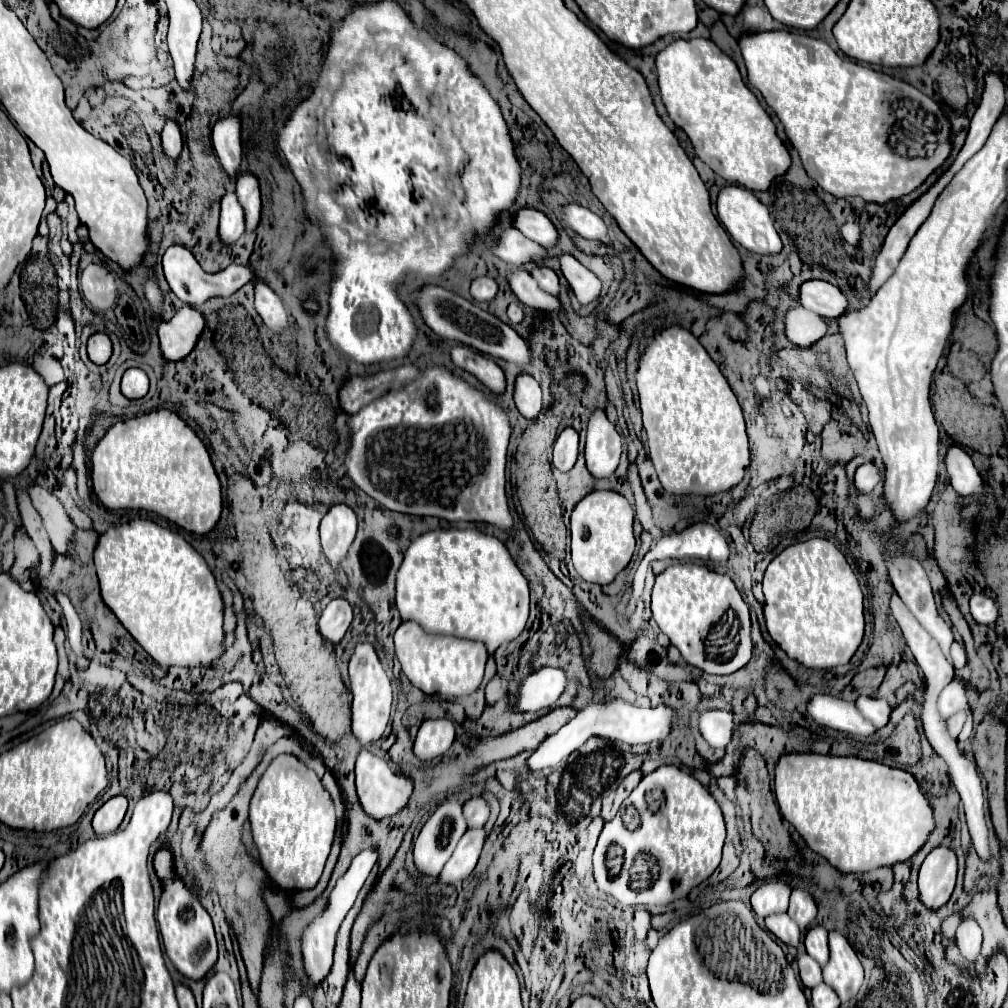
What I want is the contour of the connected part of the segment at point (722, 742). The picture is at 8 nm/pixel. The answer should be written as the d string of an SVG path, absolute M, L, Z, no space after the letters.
M726 710L702 712L698 718L698 728L700 728L702 738L712 748L726 748L726 744L732 738L732 728L734 728L732 712L726 712Z

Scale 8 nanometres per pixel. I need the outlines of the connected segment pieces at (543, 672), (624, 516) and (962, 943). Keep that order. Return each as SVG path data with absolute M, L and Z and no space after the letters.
M538 668L522 680L512 710L536 712L540 708L550 708L564 692L564 686L566 676L560 668Z
M594 490L586 494L570 514L570 540L572 540L572 562L576 572L594 584L610 584L618 572L622 572L634 554L632 534L634 510L630 502L610 490Z
M972 916L960 920L956 930L956 944L966 960L974 962L978 958L980 946L982 946L982 930Z

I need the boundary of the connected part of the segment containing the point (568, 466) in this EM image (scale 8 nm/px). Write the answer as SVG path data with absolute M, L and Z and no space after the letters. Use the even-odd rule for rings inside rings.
M564 428L554 442L554 466L560 472L572 470L578 456L578 432L574 428Z

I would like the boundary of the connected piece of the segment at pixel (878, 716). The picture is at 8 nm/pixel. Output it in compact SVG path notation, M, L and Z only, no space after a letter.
M860 696L856 700L858 710L864 714L864 718L868 718L876 728L884 728L890 720L890 712L892 706L884 700L884 698L868 698L868 696Z

